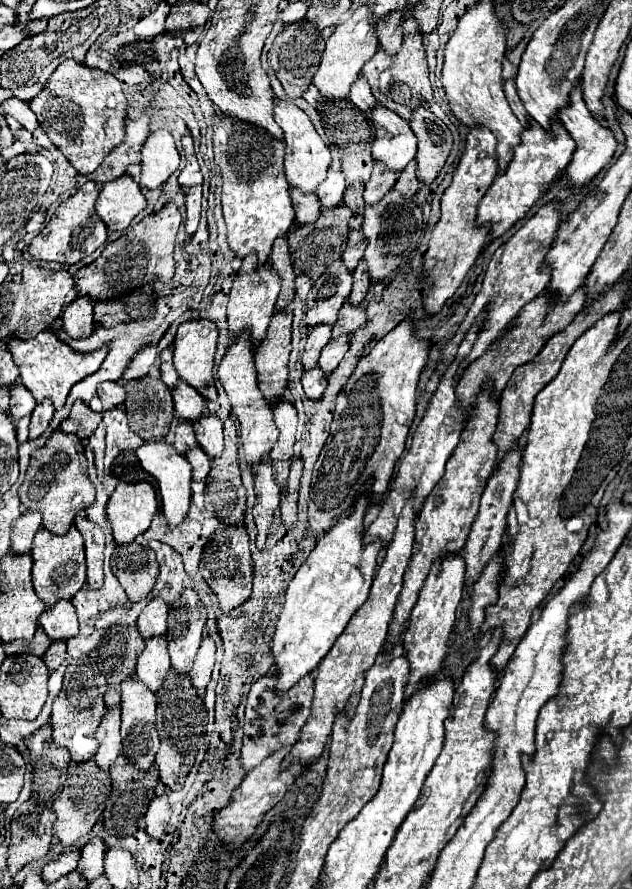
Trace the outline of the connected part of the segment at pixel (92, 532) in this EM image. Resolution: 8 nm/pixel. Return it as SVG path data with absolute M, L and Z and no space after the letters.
M85 514L75 516L75 526L83 536L87 554L87 584L91 588L101 588L103 584L103 546L105 532L101 526L91 522Z

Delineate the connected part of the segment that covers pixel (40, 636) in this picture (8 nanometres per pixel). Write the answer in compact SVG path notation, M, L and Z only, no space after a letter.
M39 626L35 636L31 640L17 640L17 642L11 642L11 644L5 644L5 654L11 656L11 654L35 654L35 656L43 656L43 652L47 650L47 646L51 646L51 638L43 632L43 628Z

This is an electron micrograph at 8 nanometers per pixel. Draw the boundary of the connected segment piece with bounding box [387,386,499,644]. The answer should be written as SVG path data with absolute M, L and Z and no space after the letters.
M487 386L477 396L475 414L471 418L467 418L465 430L461 434L457 448L453 450L453 454L447 462L443 478L439 480L439 484L435 486L435 490L431 492L423 510L417 516L413 554L411 554L409 566L403 574L403 590L399 594L393 618L389 622L387 642L391 642L391 644L395 644L405 630L405 622L409 620L409 614L417 602L417 594L419 594L419 590L421 590L421 586L429 574L431 564L439 558L461 552L465 542L467 542L471 524L477 516L479 498L485 490L485 480L491 476L493 464L497 460L497 450L495 450L495 444L491 442L491 436L495 434L495 426L497 426L497 416L499 416L499 402L491 398L491 386Z

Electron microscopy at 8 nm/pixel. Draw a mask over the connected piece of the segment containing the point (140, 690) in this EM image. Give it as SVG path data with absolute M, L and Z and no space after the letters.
M135 676L125 678L121 682L121 738L123 738L123 754L127 756L129 762L133 762L139 770L147 770L155 762L155 754L159 750L159 734L155 728L155 708L157 700L155 694L143 686L141 680Z

